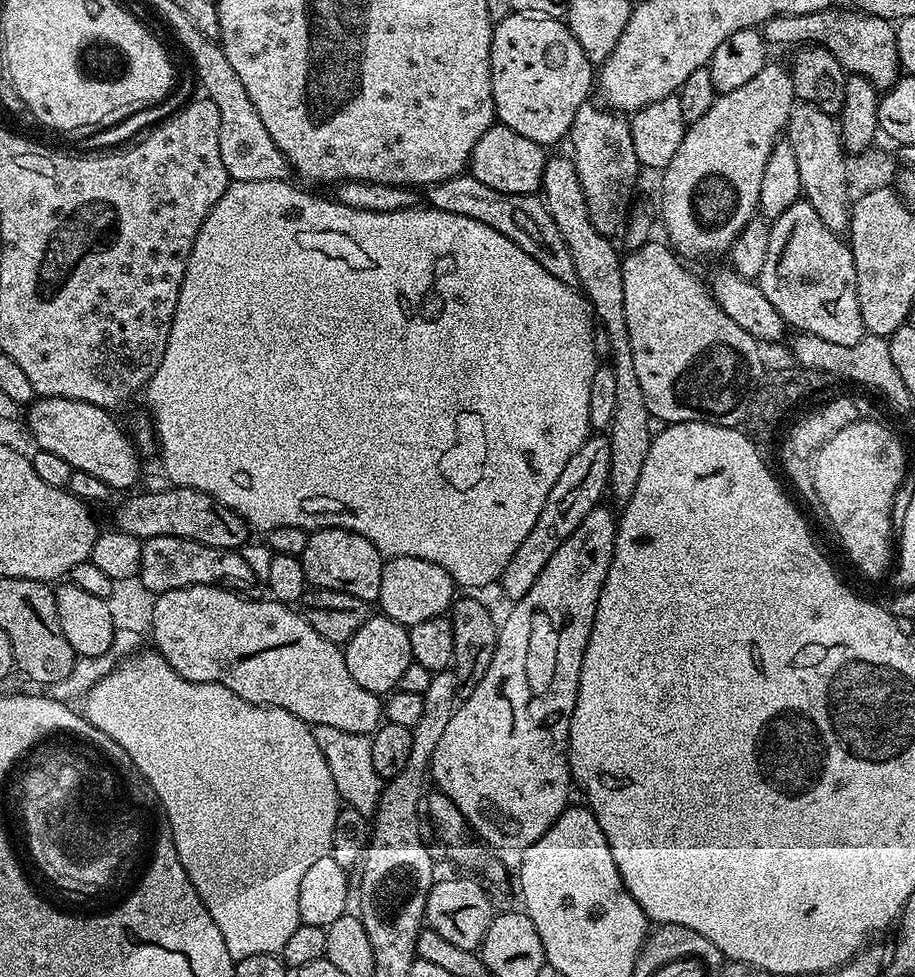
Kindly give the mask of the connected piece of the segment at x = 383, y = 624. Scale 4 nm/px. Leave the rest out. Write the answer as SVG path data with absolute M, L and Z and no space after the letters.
M383 614L369 615L362 626L343 645L346 658L346 670L354 677L354 682L362 686L362 690L377 694L388 694L399 685L406 666L414 663L410 650L408 628L394 622Z

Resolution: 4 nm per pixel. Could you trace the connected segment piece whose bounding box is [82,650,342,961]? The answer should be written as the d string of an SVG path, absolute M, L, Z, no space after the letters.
M155 650L137 651L135 654L129 655L127 658L121 659L113 668L110 674L106 674L88 693L83 697L84 708L82 707L82 715L89 720L94 726L98 726L98 730L102 730L110 736L118 744L122 746L122 750L126 754L130 754L134 768L137 769L148 780L150 786L156 791L156 798L159 805L164 809L164 815L168 825L172 827L172 841L178 850L178 858L182 862L182 866L186 870L186 874L190 878L190 882L194 886L194 890L198 894L198 898L202 898L202 902L206 906L206 910L210 914L210 918L214 918L214 926L218 926L218 930L222 930L222 938L226 938L226 950L230 950L232 959L237 961L242 958L250 958L250 954L280 954L283 953L286 942L290 942L290 934L294 934L294 930L300 928L300 915L298 914L298 886L302 886L302 877L305 876L306 870L310 870L313 862L318 862L318 858L329 855L332 851L332 835L334 834L334 822L342 807L340 796L336 792L334 786L334 774L330 774L330 766L326 766L326 758L322 758L322 750L318 750L318 742L314 738L312 728L305 724L303 720L299 720L294 714L290 714L281 708L267 708L261 704L251 704L242 698L238 698L238 694L234 694L230 690L226 690L226 686L221 684L199 684L198 682L190 682L186 678L182 678L164 661L163 656Z

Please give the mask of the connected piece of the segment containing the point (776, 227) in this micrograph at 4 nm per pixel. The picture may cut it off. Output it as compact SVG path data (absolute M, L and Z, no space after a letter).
M803 198L796 200L780 217L771 221L768 233L770 247L766 249L766 263L762 266L758 283L762 294L770 298L770 306L778 310L785 325L792 327L793 324L800 332L826 338L826 342L838 342L838 346L854 346L866 333L862 314L858 310L856 271L851 247L837 233L827 228L822 218L818 218L818 210L814 210L814 206L810 206L810 202Z

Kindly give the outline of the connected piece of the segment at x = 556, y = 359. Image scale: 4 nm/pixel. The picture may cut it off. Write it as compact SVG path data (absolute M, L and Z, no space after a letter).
M233 180L233 181L231 181L231 183L229 183L229 186L228 186L228 189L226 189L226 190L225 190L225 191L224 191L224 193L223 193L223 194L222 194L222 198L218 198L218 202L217 202L217 203L216 203L216 205L214 205L214 207L212 207L212 208L211 208L211 209L210 209L210 210L209 210L209 211L208 211L208 217L207 217L207 218L206 218L206 219L204 219L204 221L203 221L203 222L202 222L202 226L201 226L201 227L200 227L200 229L199 229L199 230L198 230L198 234L197 234L197 235L196 235L196 237L195 237L195 238L194 238L194 246L193 246L193 247L192 247L192 249L191 249L191 250L190 250L190 258L189 258L189 259L188 259L188 265L187 265L187 266L186 266L186 274L185 274L185 275L184 275L184 281L183 281L183 282L182 282L182 290L181 290L181 291L180 291L180 293L179 293L179 294L178 294L178 306L177 306L177 307L176 307L176 309L175 309L175 310L174 310L174 322L173 322L173 323L172 323L172 325L171 325L171 326L170 326L170 334L169 334L169 335L168 335L168 341L167 341L167 342L166 342L166 354L162 354L162 362L158 362L158 370L154 370L154 378L153 378L153 379L152 379L152 381L150 381L150 383L149 383L149 384L148 384L148 387L147 387L147 389L146 389L146 397L147 397L147 396L148 396L148 408L149 408L149 410L150 410L150 411L152 411L152 416L151 416L151 415L150 415L150 420L151 420L151 423L152 423L152 424L153 424L153 425L154 425L154 436L155 436L155 439L156 439L156 440L157 440L157 441L158 441L158 448L159 448L159 444L160 444L160 460L161 460L161 462L162 462L162 463L164 463L164 472L165 472L165 474L166 474L166 475L168 475L168 480L167 480L167 483L168 483L168 484L169 484L169 485L172 485L172 486L175 486L175 487L178 487L178 488L193 488L193 489L194 489L194 490L202 490L202 491L203 491L203 492L205 492L205 493L206 493L206 494L210 494L210 495L211 495L211 496L212 496L212 497L214 497L214 499L215 499L215 500L217 500L217 501L218 501L218 502L219 502L219 503L220 503L220 504L221 504L221 505L222 505L222 506L226 506L226 507L227 507L227 508L229 508L229 509L230 509L230 510L234 510L234 511L235 511L235 512L236 512L236 513L238 513L238 514L239 514L239 515L240 515L240 517L242 517L242 519L243 519L243 520L245 520L245 522L246 522L246 523L247 523L247 524L248 524L248 526L249 526L249 529L252 529L252 530L255 530L255 531L256 531L256 528L257 528L257 530L258 530L258 531L260 531L260 534L266 534L266 533L267 533L267 532L269 532L269 531L270 531L270 530L274 530L274 529L275 529L275 528L277 528L277 527L278 527L278 526L319 526L319 527L322 527L322 528L345 528L345 529L346 529L346 530L350 530L350 531L351 531L351 532L357 532L357 533L358 533L358 534L362 534L362 538L366 538L366 539L367 539L367 540L369 540L369 541L370 541L370 542L374 542L374 546L375 546L375 547L376 547L376 549L377 549L377 550L379 550L379 552L380 552L380 555L381 555L381 556L383 556L383 557L385 557L385 558L391 558L391 557L393 557L393 556L405 556L405 557L406 557L406 558L422 558L422 559L423 559L423 560L425 560L425 561L426 561L426 562L434 562L434 563L435 563L435 564L437 564L437 565L438 565L438 566L442 566L442 570L446 570L446 571L447 571L447 572L448 572L448 573L449 573L449 574L450 574L450 578L451 578L451 579L452 579L452 583L453 583L453 584L455 584L455 585L457 585L457 586L459 586L459 587L460 587L460 588L461 588L461 589L464 589L464 590L476 590L476 589L472 589L472 588L480 588L480 587L482 587L482 586L483 586L483 584L488 584L488 583L490 583L490 582L491 582L491 580L492 580L492 583L493 583L493 582L496 582L496 581L499 581L499 579L500 579L500 575L501 575L501 574L502 574L502 570L503 570L503 569L504 569L504 567L505 567L505 566L506 566L506 562L510 562L510 558L511 558L511 557L512 557L512 555L513 555L513 554L514 554L514 550L518 550L518 546L522 546L522 542L523 542L523 540L524 540L524 539L526 539L526 534L530 534L530 530L534 530L534 522L538 522L538 514L542 514L542 502L546 502L546 494L550 494L550 486L554 486L554 482L555 482L555 481L556 481L556 479L557 479L557 478L558 478L558 474L562 474L562 466L566 466L566 462L570 462L570 458L571 458L571 457L572 457L572 455L573 455L573 454L574 454L574 453L576 453L576 451L578 451L578 450L579 450L579 449L580 449L580 447L581 447L581 446L582 446L582 445L583 445L583 444L584 444L584 441L585 441L585 440L587 440L587 439L588 439L588 437L589 437L589 435L590 435L590 429L589 429L589 426L588 426L588 411L589 411L589 410L590 410L590 382L591 382L591 381L592 381L592 379L593 379L593 378L594 378L594 374L595 374L595 373L596 373L596 369L597 369L597 367L598 367L598 361L596 361L596 360L598 360L598 353L597 353L597 352L596 352L596 351L595 351L595 350L594 350L594 342L593 342L593 341L592 341L592 329L593 329L593 327L594 327L594 316L593 316L593 313L592 313L592 312L591 312L591 311L590 311L590 305L589 305L589 303L588 303L588 301L587 301L587 299L585 299L585 297L584 297L584 296L583 296L583 295L581 295L581 293L580 293L580 292L579 292L579 291L577 291L577 289L576 289L576 288L575 288L575 287L573 287L573 285L571 285L571 284L563 284L563 283L562 283L562 282L558 282L558 278L554 278L554 274L550 274L550 270L542 270L542 266L538 266L538 262L534 262L534 258L530 258L530 254L526 254L526 250L522 250L522 249L521 249L521 248L519 248L519 247L518 247L518 246L514 246L514 242L510 242L510 238L506 238L506 237L505 237L505 236L503 236L503 235L502 235L502 234L498 234L498 230L490 230L490 226L486 226L486 225L485 225L485 224L483 224L483 223L482 223L482 222L478 222L478 221L477 221L477 220L475 220L475 219L474 219L474 218L462 218L462 214L450 214L450 213L449 213L449 212L443 212L443 211L442 211L442 210L438 210L438 209L437 209L437 208L434 208L434 207L431 207L431 206L417 206L417 207L414 207L414 208L410 208L410 209L396 209L396 210L394 210L394 211L393 211L393 212L388 212L388 213L374 213L374 212L371 212L371 211L370 211L370 210L364 210L364 209L351 209L351 208L350 208L350 206L346 206L346 205L342 205L342 204L337 204L337 203L336 203L336 201L335 201L335 200L334 200L334 199L332 199L332 198L327 198L327 200L323 200L323 198L322 198L322 197L320 197L320 196L311 196L311 194L310 194L310 193L308 193L308 192L303 192L303 190L302 190L302 189L300 189L300 188L295 188L295 186L294 186L294 185L292 185L292 182L289 182L289 181L288 181L288 180L280 180L280 181L236 181L236 180Z

